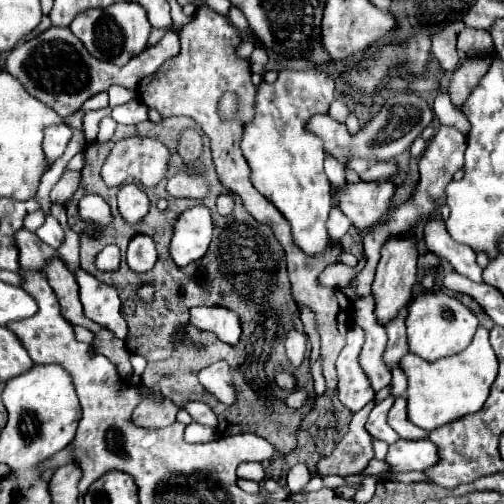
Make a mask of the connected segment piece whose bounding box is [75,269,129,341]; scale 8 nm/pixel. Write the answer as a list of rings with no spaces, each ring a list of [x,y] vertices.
[[[81,269],[75,273],[75,277],[81,287],[81,303],[83,303],[85,315],[91,321],[99,323],[101,327],[113,331],[115,337],[125,341],[129,331],[121,313],[121,301],[119,301],[117,289],[107,283],[101,283],[99,279],[95,279],[93,275]]]

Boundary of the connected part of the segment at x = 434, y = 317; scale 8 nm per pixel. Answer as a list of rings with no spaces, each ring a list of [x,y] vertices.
[[[423,293],[415,297],[409,305],[409,315],[405,323],[407,323],[409,351],[427,361],[437,361],[441,357],[449,357],[463,351],[471,343],[479,327],[477,317],[459,299],[447,293]]]

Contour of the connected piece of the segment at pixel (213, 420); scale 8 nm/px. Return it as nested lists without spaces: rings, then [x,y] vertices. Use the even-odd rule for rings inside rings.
[[[189,401],[182,408],[193,417],[194,422],[217,428],[218,417],[207,404],[200,401]]]

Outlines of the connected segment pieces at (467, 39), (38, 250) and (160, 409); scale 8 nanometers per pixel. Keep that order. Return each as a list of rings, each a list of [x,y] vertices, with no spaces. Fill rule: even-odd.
[[[465,27],[465,29],[459,33],[457,49],[459,49],[459,51],[493,53],[493,39],[491,39],[491,33],[489,33],[489,31],[483,31],[483,29]]]
[[[21,229],[19,235],[15,235],[15,243],[19,243],[19,263],[23,271],[39,271],[49,265],[51,259],[57,257],[57,251],[49,245],[45,245],[35,233]]]
[[[144,397],[141,403],[134,409],[132,420],[137,427],[147,427],[147,429],[161,429],[169,427],[175,423],[179,407],[173,405],[171,400],[166,398],[162,403]]]

